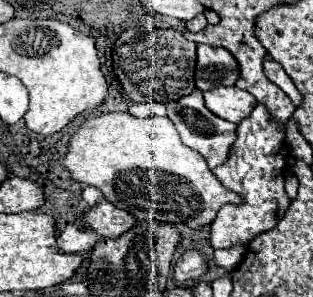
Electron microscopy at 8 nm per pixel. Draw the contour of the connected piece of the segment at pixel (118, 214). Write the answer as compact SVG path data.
M102 200L98 206L90 208L90 212L84 218L90 224L90 228L96 230L102 238L118 238L120 234L126 234L132 226L138 224L132 214L116 208L108 200Z

